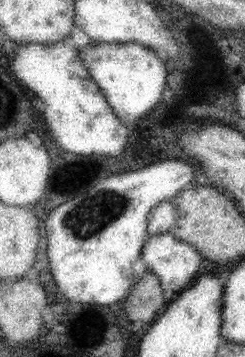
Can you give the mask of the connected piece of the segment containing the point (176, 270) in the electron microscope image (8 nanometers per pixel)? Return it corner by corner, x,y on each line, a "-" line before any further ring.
169,232
161,235
151,235
143,246
139,259
145,261
146,271
159,278
160,286
164,291
173,291
175,295
180,294
195,281
199,273
203,271
202,255
188,243
175,239

